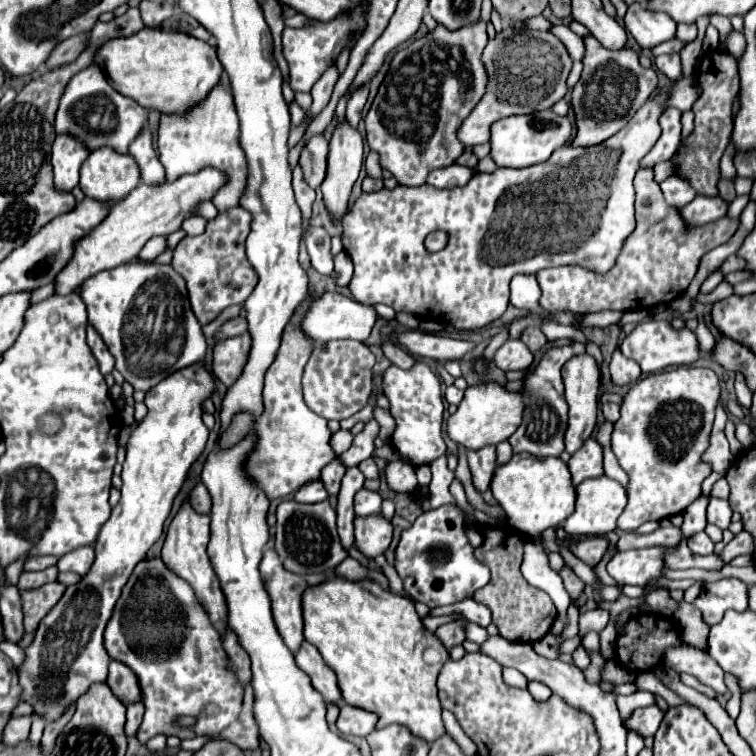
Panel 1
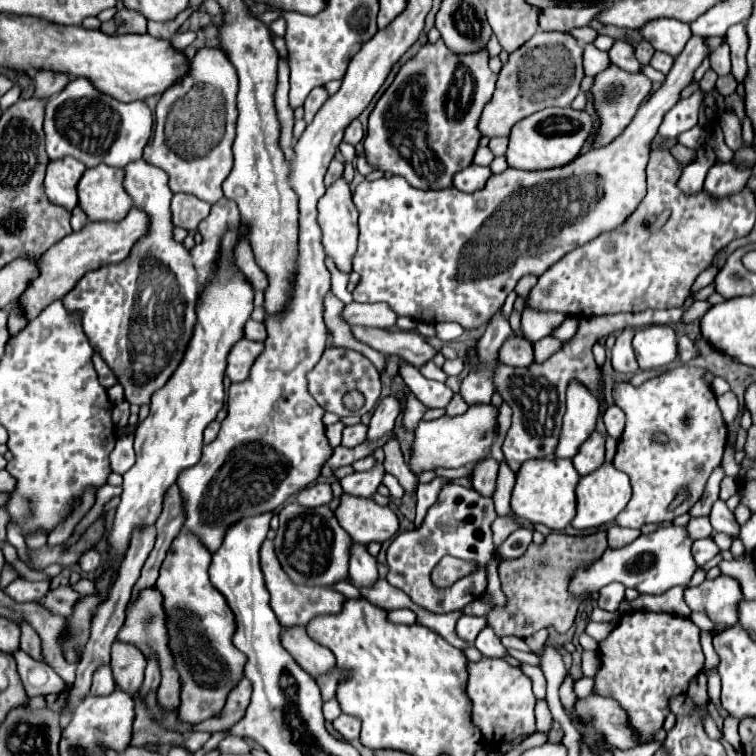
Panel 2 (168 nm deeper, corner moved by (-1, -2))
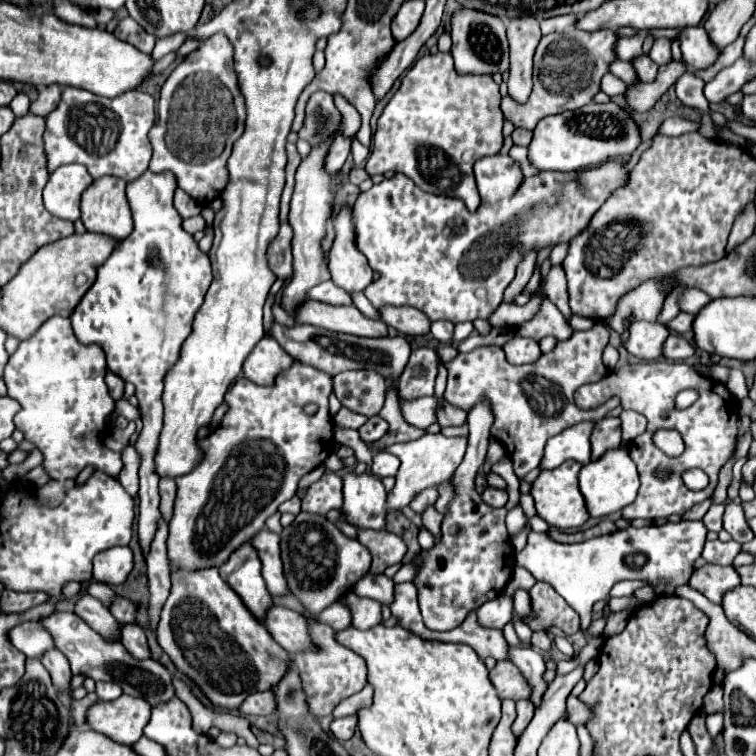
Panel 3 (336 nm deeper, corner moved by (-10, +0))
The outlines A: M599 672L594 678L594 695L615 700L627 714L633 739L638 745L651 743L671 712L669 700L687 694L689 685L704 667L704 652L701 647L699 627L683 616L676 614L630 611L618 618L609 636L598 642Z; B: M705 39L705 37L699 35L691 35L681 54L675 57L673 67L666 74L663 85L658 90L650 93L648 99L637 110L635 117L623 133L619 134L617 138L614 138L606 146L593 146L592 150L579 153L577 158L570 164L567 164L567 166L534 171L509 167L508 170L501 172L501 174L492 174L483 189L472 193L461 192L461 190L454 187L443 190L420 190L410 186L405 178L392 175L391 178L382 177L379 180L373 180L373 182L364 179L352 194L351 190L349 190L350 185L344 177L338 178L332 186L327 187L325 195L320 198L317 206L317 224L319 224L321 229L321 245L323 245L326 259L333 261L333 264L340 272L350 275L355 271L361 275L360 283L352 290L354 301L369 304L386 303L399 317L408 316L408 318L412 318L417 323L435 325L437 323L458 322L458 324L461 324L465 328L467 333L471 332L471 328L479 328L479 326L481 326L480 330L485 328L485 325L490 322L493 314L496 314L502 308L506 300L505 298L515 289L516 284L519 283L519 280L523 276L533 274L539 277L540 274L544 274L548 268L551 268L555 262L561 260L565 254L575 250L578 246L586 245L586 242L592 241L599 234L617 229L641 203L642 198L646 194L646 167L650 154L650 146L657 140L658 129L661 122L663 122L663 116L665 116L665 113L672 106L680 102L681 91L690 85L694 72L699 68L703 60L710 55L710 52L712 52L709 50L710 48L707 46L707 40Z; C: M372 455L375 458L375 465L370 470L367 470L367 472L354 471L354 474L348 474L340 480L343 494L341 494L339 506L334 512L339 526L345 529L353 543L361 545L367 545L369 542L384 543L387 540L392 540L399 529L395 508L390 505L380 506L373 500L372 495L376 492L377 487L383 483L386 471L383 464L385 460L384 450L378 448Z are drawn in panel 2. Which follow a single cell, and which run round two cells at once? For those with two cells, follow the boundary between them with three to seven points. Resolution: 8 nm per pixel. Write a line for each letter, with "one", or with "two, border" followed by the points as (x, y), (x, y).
A: one
B: two, border (352, 194), (351, 199), (358, 213), (357, 247), (351, 261), (353, 271)
C: two, border (343, 492), (357, 495), (371, 497)

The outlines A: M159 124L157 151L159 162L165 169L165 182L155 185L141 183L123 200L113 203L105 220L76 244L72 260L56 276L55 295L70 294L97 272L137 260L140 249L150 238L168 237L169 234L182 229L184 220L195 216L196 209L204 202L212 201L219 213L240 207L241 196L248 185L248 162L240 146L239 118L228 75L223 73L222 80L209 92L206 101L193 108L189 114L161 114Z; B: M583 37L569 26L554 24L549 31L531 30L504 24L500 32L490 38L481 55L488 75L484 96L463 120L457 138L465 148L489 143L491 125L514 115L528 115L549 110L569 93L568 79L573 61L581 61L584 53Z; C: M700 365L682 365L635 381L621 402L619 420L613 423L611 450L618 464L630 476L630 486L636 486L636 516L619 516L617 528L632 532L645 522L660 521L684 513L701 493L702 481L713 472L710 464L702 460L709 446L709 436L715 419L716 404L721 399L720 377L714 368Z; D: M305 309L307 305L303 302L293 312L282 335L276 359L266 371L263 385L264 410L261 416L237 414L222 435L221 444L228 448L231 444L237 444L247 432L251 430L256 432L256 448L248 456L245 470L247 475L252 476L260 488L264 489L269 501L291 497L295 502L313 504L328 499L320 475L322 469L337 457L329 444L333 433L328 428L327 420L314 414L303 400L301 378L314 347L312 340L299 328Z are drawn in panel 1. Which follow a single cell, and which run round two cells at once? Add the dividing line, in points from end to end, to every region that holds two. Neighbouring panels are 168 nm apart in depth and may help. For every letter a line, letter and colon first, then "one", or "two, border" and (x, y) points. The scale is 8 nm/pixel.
A: two, border (165, 181), (172, 181), (204, 166), (215, 166), (228, 179), (211, 200)
B: two, border (548, 31), (564, 45), (572, 61)
C: one
D: two, border (319, 479), (316, 478), (308, 481), (290, 496)

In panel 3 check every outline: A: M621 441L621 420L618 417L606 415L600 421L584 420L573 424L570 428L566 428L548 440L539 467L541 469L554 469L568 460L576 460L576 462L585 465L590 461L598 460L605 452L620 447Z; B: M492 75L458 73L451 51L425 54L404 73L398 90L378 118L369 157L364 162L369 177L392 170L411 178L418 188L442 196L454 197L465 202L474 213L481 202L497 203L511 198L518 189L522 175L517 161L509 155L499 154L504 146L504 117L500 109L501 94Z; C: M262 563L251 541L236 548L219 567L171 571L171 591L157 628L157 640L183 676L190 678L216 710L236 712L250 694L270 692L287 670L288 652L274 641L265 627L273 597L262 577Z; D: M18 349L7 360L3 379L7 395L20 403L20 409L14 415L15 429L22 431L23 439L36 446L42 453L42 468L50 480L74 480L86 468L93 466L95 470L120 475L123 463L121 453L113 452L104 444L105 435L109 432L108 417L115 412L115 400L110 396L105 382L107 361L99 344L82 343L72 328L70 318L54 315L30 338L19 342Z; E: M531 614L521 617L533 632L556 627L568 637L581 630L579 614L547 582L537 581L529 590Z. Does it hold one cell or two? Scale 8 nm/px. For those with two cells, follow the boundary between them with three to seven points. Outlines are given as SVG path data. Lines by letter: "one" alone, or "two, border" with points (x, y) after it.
A: two, border (597, 421), (589, 436), (591, 460)
B: two, border (498, 154), (482, 156), (472, 167), (476, 189), (481, 201)
C: two, border (219, 567), (219, 575), (241, 599), (243, 605), (263, 624)
D: one
E: one

